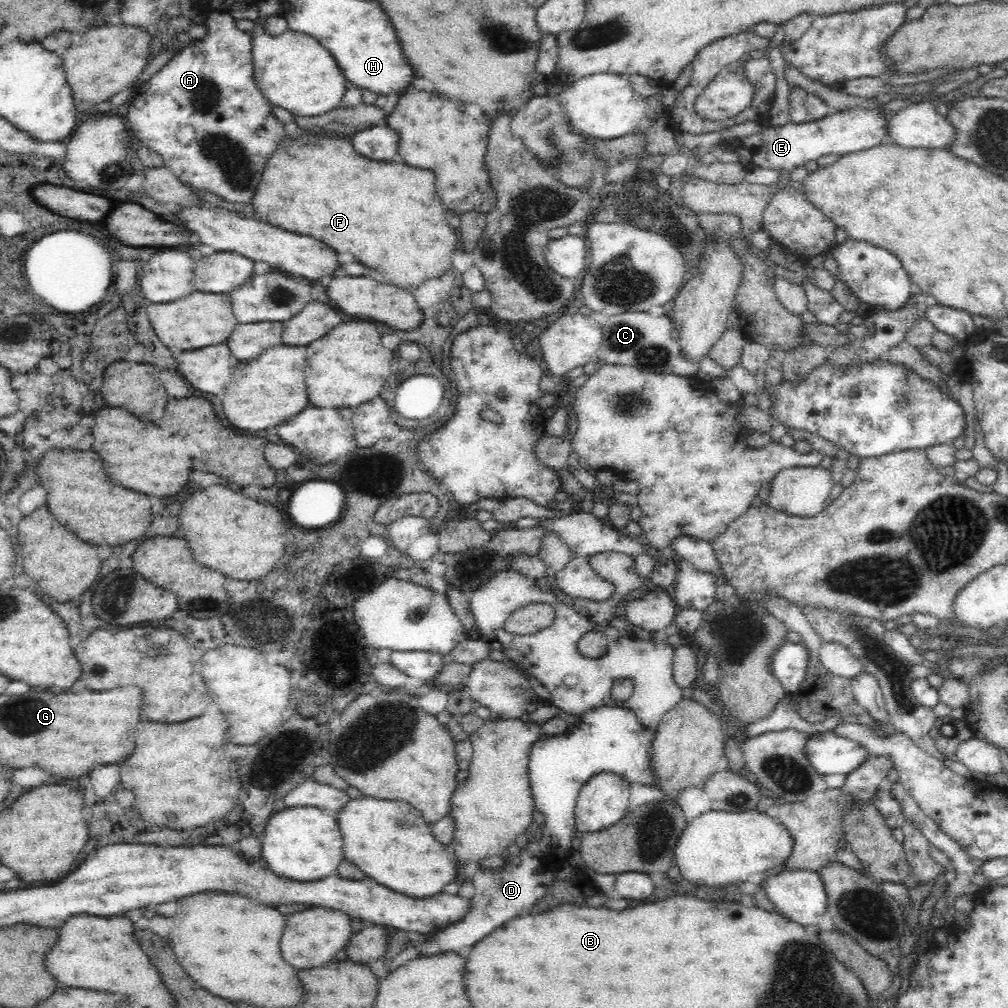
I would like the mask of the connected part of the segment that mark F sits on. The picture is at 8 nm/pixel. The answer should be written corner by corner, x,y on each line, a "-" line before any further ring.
303,132
297,138
291,138
286,135
282,142
278,143
274,154
268,158
268,162
264,165
262,180
258,183
258,190
255,190
251,204
255,207
257,216
262,220
272,224
272,226
280,227
284,230
289,230
293,233
298,233
306,236
311,236
319,241
322,241
334,251
350,252
356,259
368,268
378,270
382,276
386,276
385,280
390,278
392,284
400,288
406,289
414,285
420,285
429,278
440,278
452,272
452,253
458,246
456,240
455,229
448,225
446,216
447,213
442,206
442,201
439,196
436,196
435,174
427,168
416,168
406,163
393,161
377,161
360,155
354,151
351,137
340,137
339,135
328,134
326,132

